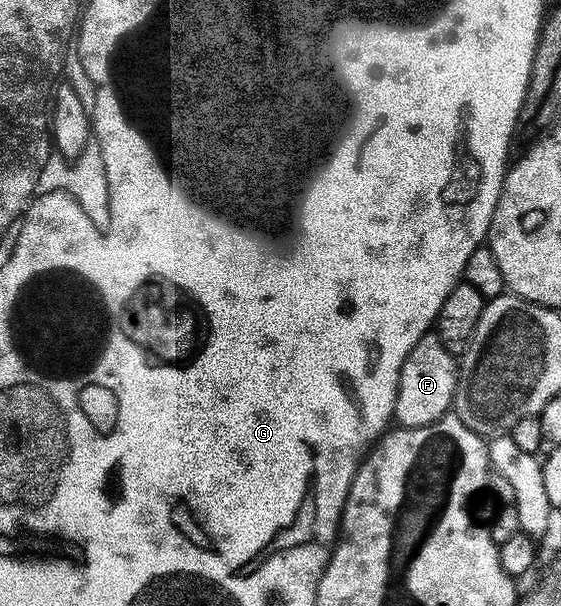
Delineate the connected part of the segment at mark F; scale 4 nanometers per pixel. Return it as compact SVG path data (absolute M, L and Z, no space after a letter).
M445 346L425 347L415 350L406 358L406 366L402 368L402 375L398 379L398 396L394 402L393 418L398 427L432 425L447 414L454 403L455 386L460 379L455 357L453 359L445 351Z

